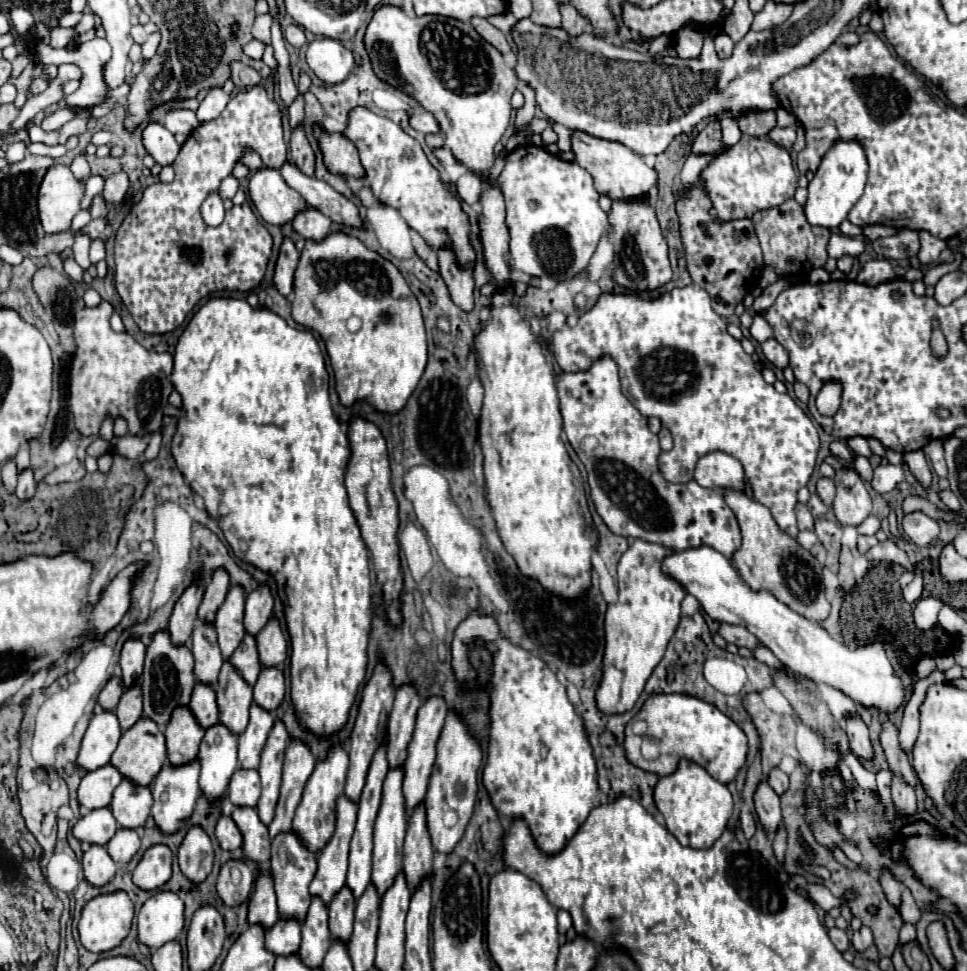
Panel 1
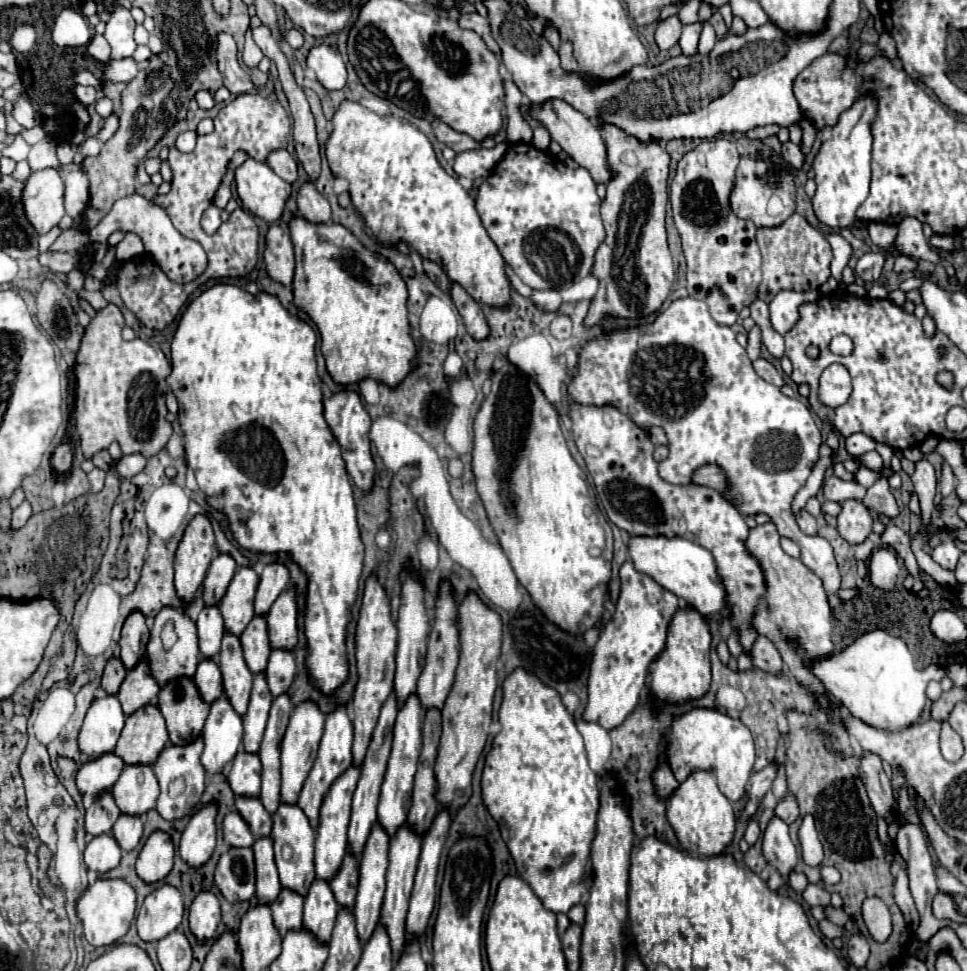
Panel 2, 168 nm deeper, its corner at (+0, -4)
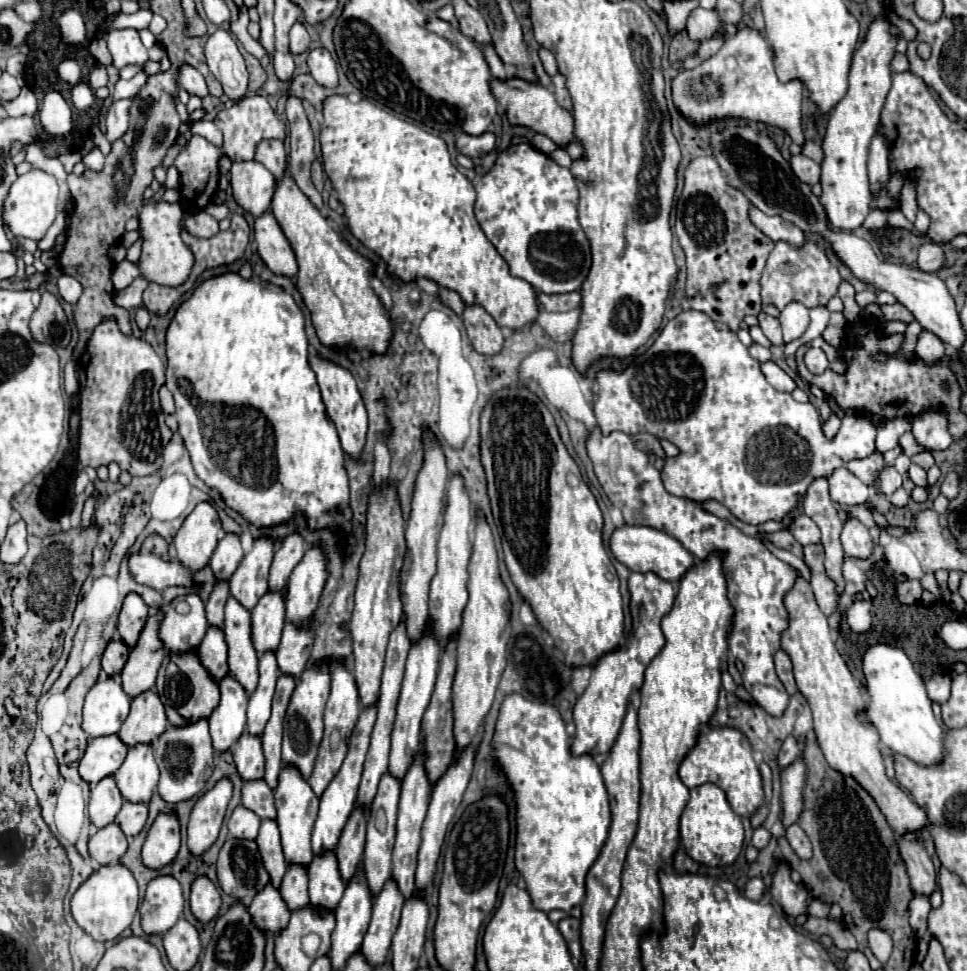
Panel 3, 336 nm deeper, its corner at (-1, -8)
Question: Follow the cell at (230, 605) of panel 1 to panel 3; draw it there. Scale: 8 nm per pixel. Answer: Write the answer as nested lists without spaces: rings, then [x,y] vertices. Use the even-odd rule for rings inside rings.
[[[259,538],[253,542],[253,550],[241,560],[239,568],[229,580],[231,596],[243,606],[253,610],[257,600],[267,592],[267,574],[273,560],[273,542]]]

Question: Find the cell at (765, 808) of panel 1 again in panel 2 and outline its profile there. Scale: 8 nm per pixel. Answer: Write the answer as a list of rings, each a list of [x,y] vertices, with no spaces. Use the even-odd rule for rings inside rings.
[[[772,818],[762,840],[762,852],[766,862],[776,868],[784,882],[788,882],[788,874],[794,870],[798,862],[796,848],[788,836],[788,824],[780,818]]]

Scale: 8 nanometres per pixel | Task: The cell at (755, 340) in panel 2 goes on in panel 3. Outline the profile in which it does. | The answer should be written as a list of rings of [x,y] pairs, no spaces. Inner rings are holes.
[[[753,342],[753,344],[749,346],[749,354],[751,354],[755,360],[759,360],[759,362],[767,362],[767,360],[771,358],[769,348],[765,348],[765,346],[757,344],[757,342]]]

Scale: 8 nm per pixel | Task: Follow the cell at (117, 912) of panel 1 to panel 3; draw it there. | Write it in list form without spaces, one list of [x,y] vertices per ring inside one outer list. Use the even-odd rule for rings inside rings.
[[[111,864],[111,866],[101,866],[79,886],[79,890],[71,898],[71,914],[75,922],[93,940],[107,942],[119,938],[121,932],[129,928],[133,916],[137,914],[137,904],[139,904],[139,892],[133,874],[123,864]]]

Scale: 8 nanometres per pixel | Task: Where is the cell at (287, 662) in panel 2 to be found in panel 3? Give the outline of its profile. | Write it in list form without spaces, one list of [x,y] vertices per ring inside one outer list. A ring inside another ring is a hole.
[[[285,624],[281,644],[275,652],[277,666],[281,674],[299,678],[305,670],[305,662],[311,654],[311,630],[309,628],[295,628],[293,624]]]

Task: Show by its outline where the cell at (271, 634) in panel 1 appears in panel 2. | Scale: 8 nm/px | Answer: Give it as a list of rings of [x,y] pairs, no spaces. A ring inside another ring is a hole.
[[[286,588],[268,610],[268,632],[272,648],[292,650],[298,644],[298,592]]]

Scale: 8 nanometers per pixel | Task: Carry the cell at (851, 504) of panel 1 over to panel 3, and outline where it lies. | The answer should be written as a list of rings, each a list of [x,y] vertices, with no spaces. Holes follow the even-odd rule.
[[[849,518],[841,532],[841,544],[847,556],[853,558],[869,558],[875,542],[869,534],[869,528],[863,526],[859,520]]]

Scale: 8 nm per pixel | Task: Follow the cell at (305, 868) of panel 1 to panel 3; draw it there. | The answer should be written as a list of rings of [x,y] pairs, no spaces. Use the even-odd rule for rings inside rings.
[[[283,768],[279,776],[279,786],[275,788],[275,806],[277,806],[277,826],[281,832],[281,846],[285,852],[287,864],[305,864],[305,868],[313,862],[311,852],[311,832],[317,820],[319,800],[315,798],[311,786],[295,768]]]

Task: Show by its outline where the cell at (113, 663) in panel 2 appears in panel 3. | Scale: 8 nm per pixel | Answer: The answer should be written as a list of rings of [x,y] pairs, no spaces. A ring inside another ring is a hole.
[[[115,640],[109,642],[109,646],[105,648],[105,654],[103,654],[103,660],[101,660],[103,672],[107,676],[117,676],[123,670],[127,656],[129,656],[129,648],[123,642],[115,642]]]

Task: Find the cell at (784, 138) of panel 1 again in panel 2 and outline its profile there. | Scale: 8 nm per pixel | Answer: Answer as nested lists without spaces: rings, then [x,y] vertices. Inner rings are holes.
[[[786,142],[786,144],[782,144],[782,160],[784,160],[790,168],[800,170],[802,164],[804,164],[804,160],[806,160],[806,154],[800,150],[800,146],[796,146],[796,144],[792,144],[792,142]]]

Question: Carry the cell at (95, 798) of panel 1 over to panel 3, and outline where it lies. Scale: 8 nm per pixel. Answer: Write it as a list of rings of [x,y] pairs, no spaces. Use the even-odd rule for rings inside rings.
[[[99,736],[87,742],[85,756],[79,762],[79,776],[87,784],[97,784],[105,776],[113,776],[127,756],[127,746],[119,736]]]

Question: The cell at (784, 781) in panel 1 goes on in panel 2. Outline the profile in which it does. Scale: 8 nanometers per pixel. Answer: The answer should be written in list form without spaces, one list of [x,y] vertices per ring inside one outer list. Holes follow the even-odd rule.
[[[786,796],[784,800],[780,800],[778,802],[778,806],[776,806],[776,816],[778,818],[782,818],[786,824],[792,824],[792,822],[796,822],[798,820],[798,804],[796,804],[796,798],[794,796]]]

